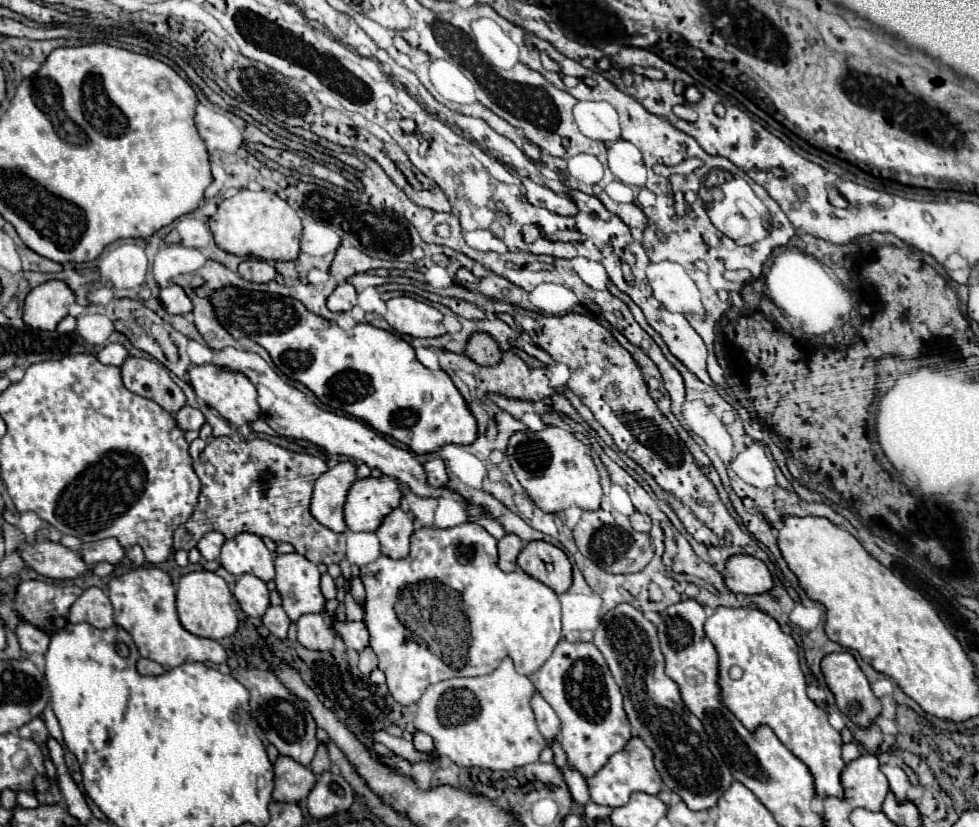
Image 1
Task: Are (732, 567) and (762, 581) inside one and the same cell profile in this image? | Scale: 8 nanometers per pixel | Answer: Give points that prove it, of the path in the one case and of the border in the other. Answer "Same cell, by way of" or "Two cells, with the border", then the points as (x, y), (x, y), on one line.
Same cell, by way of (747, 577)

